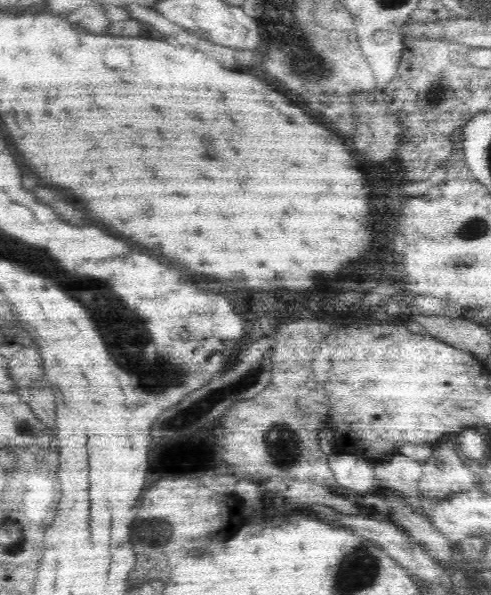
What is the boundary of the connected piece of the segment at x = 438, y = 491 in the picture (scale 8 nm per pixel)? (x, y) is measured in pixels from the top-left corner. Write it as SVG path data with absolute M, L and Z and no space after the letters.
M429 462L423 465L423 476L418 482L418 491L430 498L443 498L475 486L475 474L468 464L463 468L447 468L443 462Z

